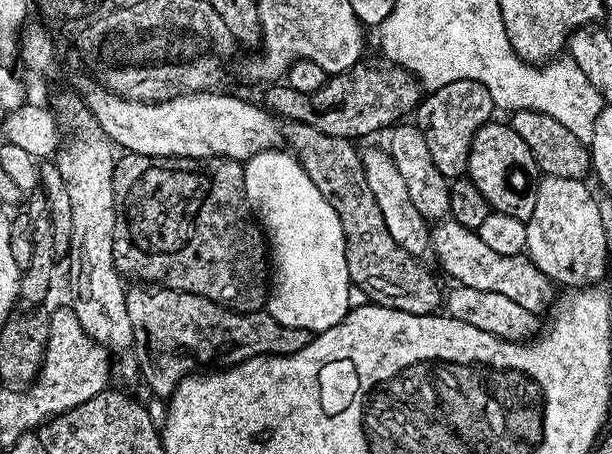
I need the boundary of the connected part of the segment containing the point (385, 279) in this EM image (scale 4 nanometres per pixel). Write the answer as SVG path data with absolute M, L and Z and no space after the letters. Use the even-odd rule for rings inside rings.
M302 122L283 125L282 136L296 160L310 174L310 182L322 190L322 198L334 206L342 222L342 234L346 242L346 266L348 278L360 287L373 304L381 304L394 310L402 310L415 316L430 316L442 308L442 288L423 268L417 257L411 256L394 242L386 228L385 219L378 208L377 199L366 182L366 170L360 161L360 148L346 138L334 138L334 134L322 134L314 126Z

